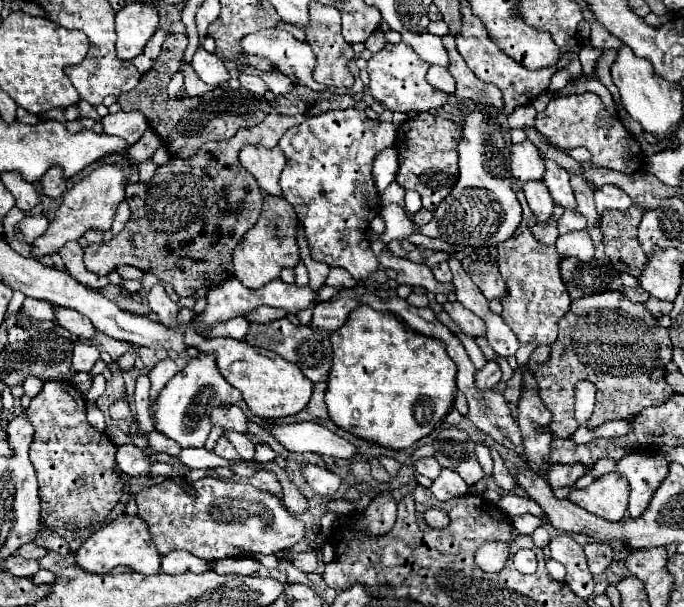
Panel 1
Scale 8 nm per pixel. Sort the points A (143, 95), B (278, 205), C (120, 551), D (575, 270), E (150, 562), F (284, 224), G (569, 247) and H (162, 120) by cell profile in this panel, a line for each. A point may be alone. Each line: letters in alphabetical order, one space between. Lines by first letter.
A H
B F
C E
D
G

